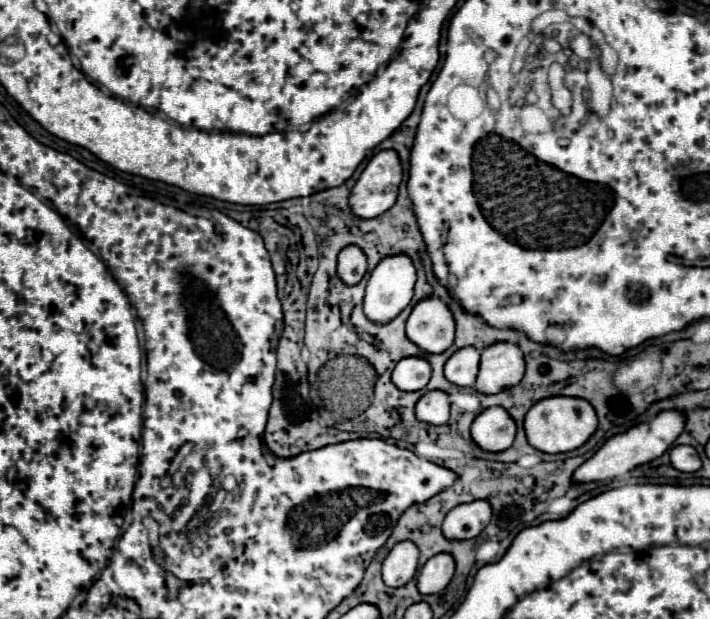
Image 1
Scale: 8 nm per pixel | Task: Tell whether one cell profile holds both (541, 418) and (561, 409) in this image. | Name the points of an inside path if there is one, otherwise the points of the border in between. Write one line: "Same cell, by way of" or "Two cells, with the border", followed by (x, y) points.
Same cell, by way of (546, 427)

